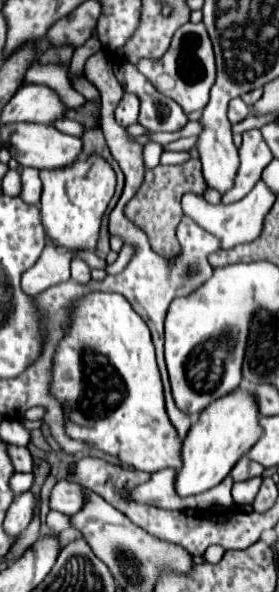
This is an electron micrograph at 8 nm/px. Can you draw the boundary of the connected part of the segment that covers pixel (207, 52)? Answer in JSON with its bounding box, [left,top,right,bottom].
[137,22,215,114]

